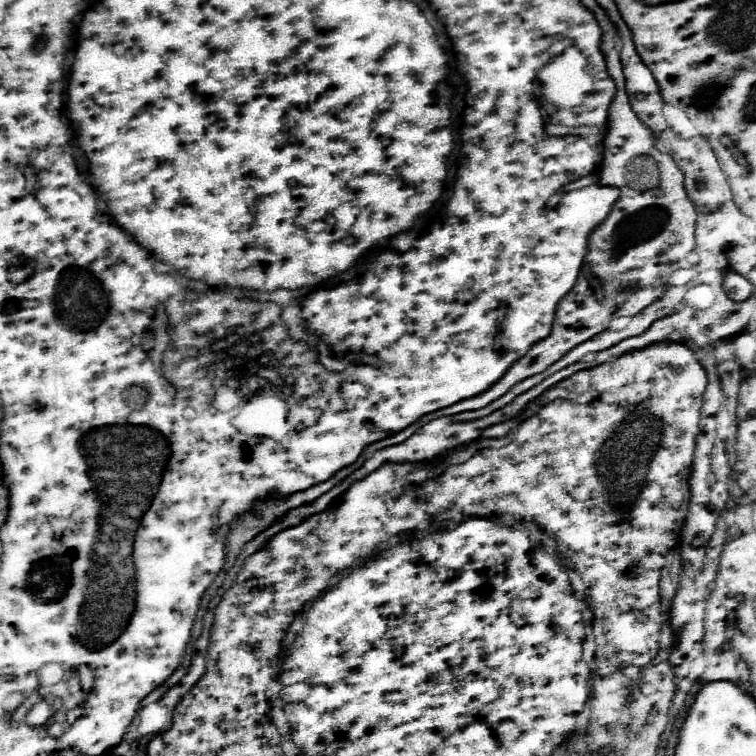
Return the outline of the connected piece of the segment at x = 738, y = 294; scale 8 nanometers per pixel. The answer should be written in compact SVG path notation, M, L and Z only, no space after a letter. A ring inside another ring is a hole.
M732 269L726 271L724 275L724 291L728 293L730 299L734 301L744 301L752 295L752 285L746 277L742 277L740 273L734 273Z

